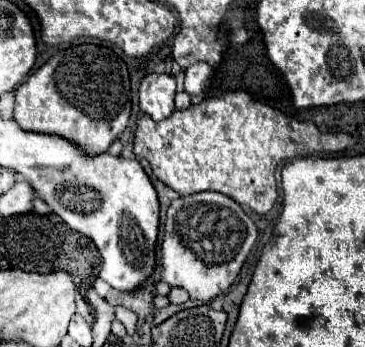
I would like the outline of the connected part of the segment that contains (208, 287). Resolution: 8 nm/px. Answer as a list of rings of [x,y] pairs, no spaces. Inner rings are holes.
[[[197,192],[171,202],[161,240],[161,282],[189,292],[191,300],[209,302],[223,294],[239,276],[257,240],[257,226],[243,208],[225,194]]]

